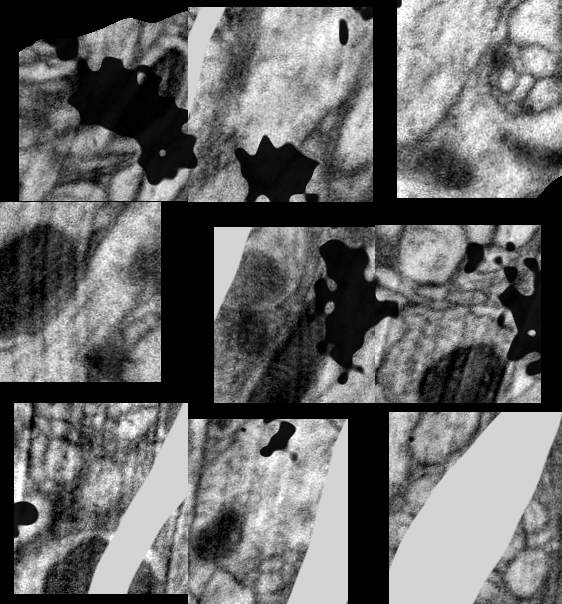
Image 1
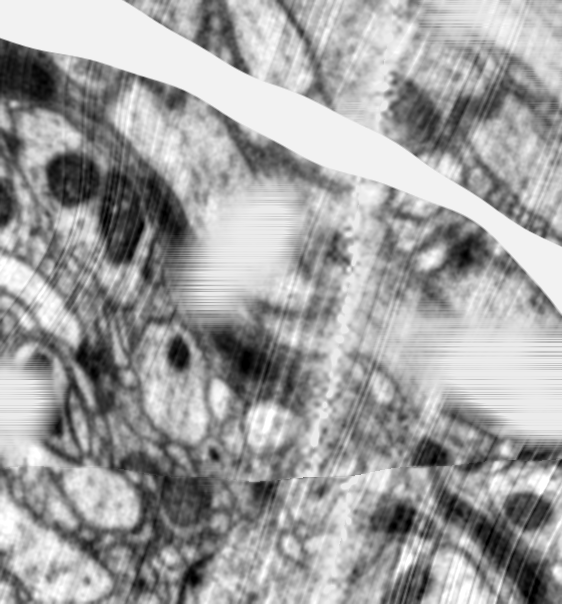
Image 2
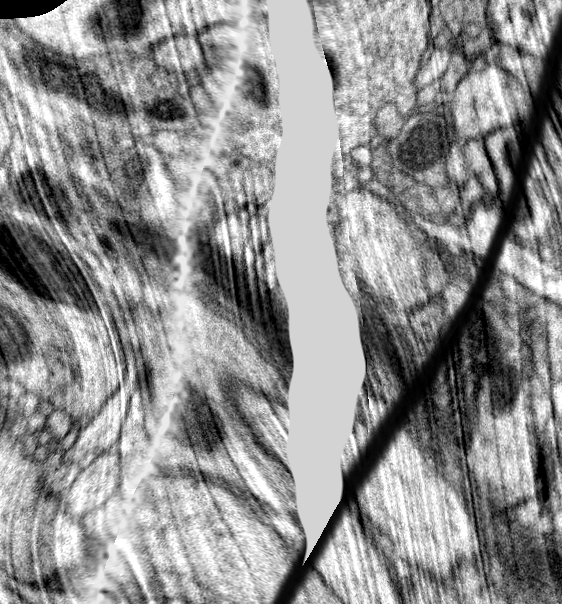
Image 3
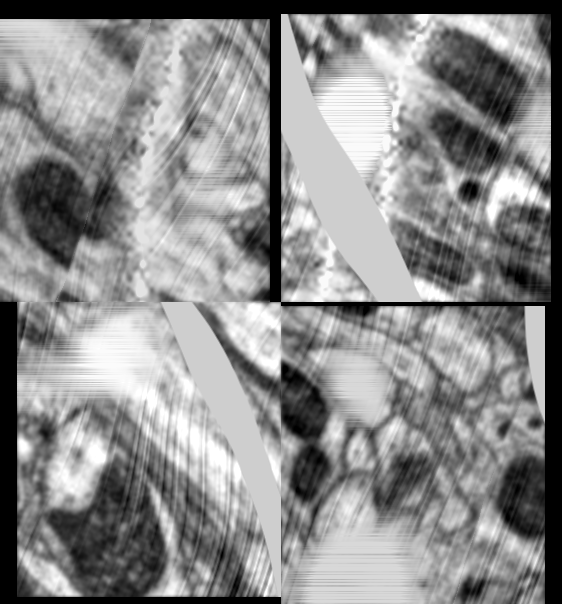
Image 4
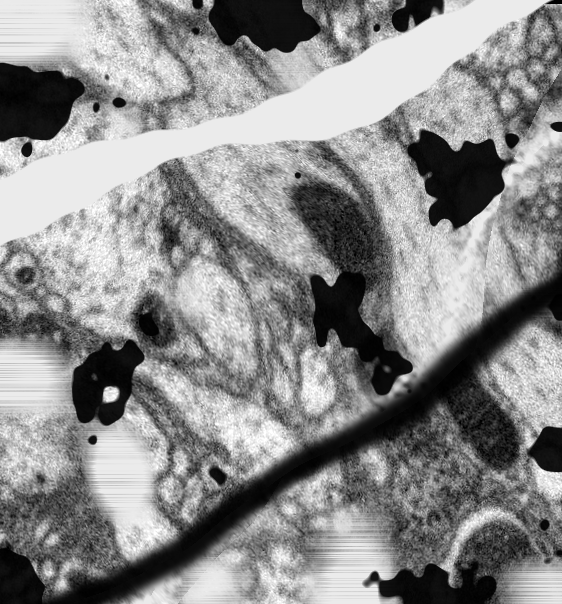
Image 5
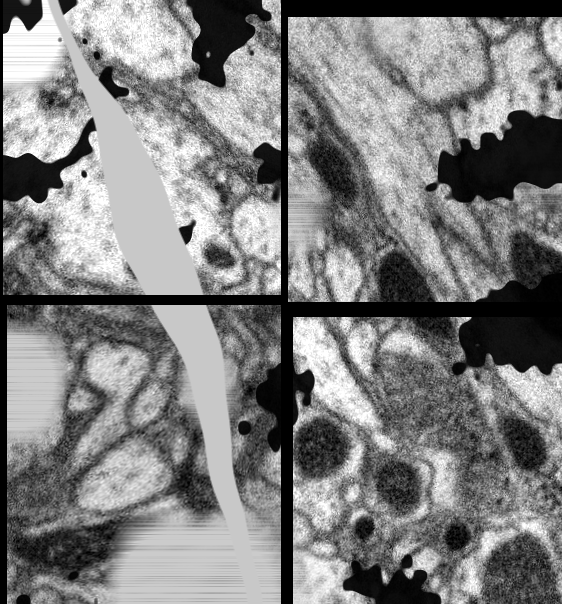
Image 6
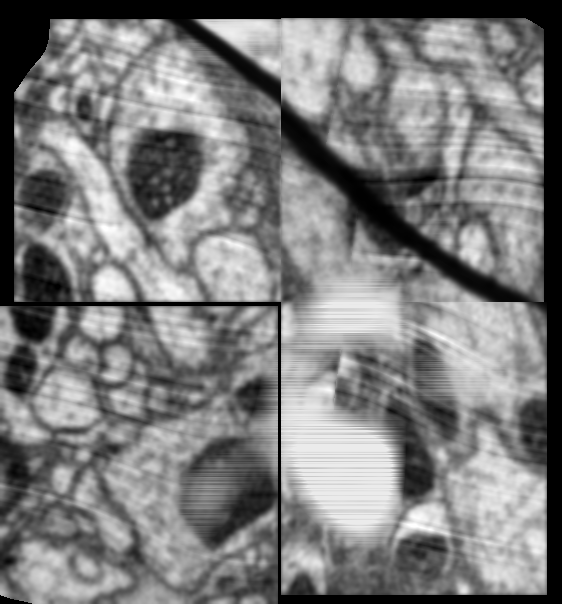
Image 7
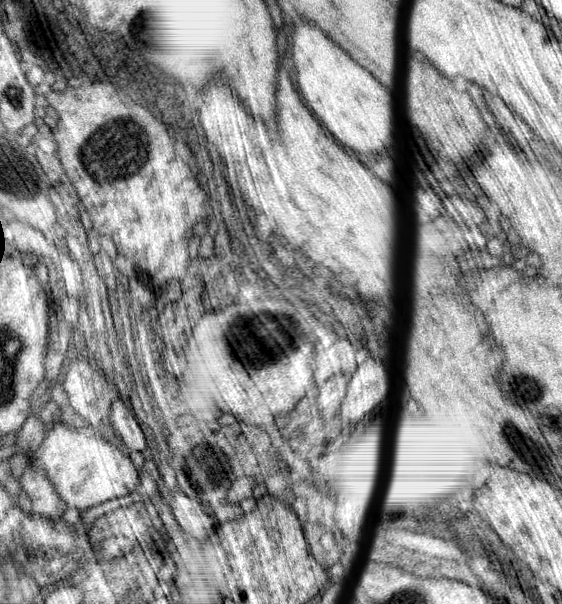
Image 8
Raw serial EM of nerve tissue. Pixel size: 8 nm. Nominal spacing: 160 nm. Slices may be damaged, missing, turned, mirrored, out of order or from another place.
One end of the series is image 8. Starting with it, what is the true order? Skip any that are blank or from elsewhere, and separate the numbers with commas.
8, 2, 3, 4, 7, 1, 5, 6

